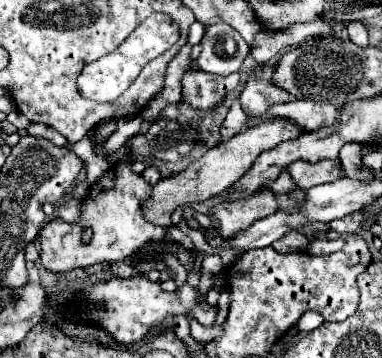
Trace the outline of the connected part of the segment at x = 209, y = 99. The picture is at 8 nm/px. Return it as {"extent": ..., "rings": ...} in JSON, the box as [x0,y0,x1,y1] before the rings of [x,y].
{"extent":[181,71,239,111],"rings":[[[187,71],[181,85],[181,103],[199,111],[211,111],[225,101],[231,89],[239,85],[239,73],[231,73],[231,77],[211,77],[211,73],[203,71]]]}

